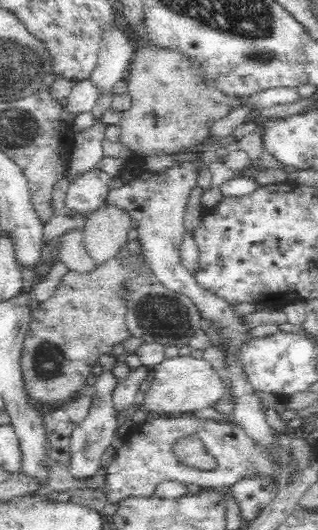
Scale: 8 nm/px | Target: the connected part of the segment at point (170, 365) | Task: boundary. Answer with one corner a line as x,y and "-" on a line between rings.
177,355
165,358
151,367
154,370
154,381
141,400
141,405
150,417
192,416
195,410
210,408
225,394
223,381
210,363
205,359
197,359
191,355

